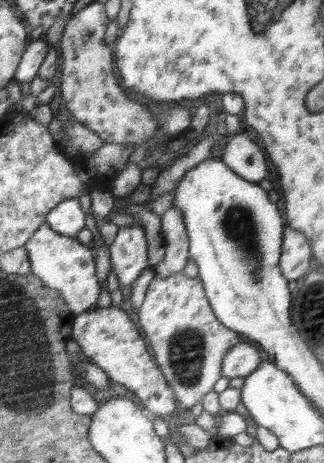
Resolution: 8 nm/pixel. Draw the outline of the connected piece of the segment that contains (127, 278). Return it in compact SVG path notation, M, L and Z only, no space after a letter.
M120 226L110 248L111 270L120 287L134 284L148 266L147 240L142 227Z

